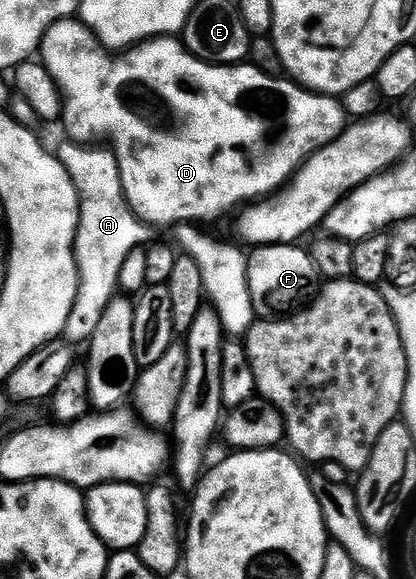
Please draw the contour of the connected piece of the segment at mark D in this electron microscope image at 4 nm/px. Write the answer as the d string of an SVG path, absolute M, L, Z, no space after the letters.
M67 19L51 25L50 30L44 35L40 50L41 64L52 75L52 79L62 90L64 104L62 106L61 120L66 121L66 129L76 139L94 139L90 137L110 137L109 144L120 167L120 179L124 187L126 202L141 221L151 227L167 225L173 227L183 223L202 223L198 221L218 221L225 213L233 211L237 205L245 206L247 203L257 202L259 199L269 198L277 194L293 178L294 174L306 164L312 154L318 152L328 143L332 143L341 135L348 118L345 109L333 96L315 93L290 79L270 77L260 71L253 63L240 65L212 65L208 61L201 61L193 57L181 40L170 37L151 39L128 52L116 61L108 59L109 54L99 45L97 38L81 20Z

